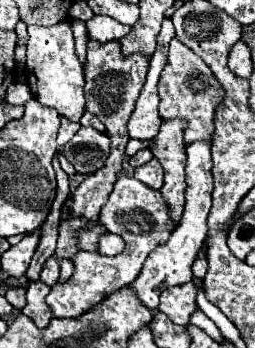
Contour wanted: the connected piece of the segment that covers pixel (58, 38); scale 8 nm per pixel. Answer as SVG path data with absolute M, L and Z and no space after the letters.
M61 23L53 27L29 27L27 41L27 79L33 97L45 105L57 109L59 115L69 121L79 121L85 113L85 77L83 67L75 55L75 41L71 33L71 23Z

